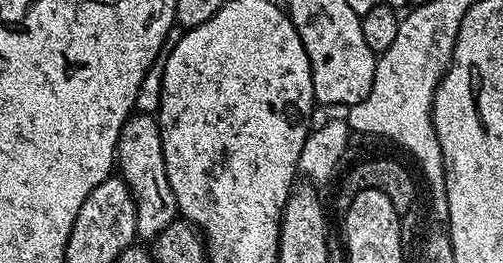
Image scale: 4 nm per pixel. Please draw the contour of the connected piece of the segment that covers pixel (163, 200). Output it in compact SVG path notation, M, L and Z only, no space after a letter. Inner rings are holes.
M150 112L131 113L130 119L122 125L116 151L116 170L128 184L132 200L136 204L136 228L138 238L153 240L168 224L179 217L176 196L168 184L168 168L164 164L164 148L160 140L157 117Z

